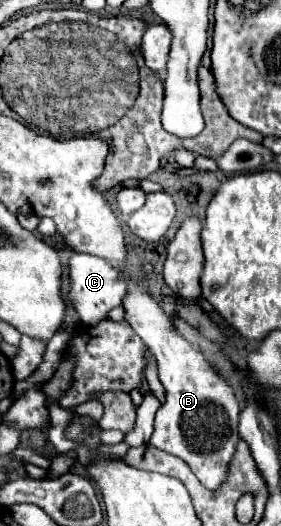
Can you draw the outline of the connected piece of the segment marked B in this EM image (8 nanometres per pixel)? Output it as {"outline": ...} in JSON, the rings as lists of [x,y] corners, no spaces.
{"outline":[[[140,290],[128,292],[122,306],[126,310],[126,322],[154,352],[160,382],[166,390],[166,400],[156,412],[150,444],[182,458],[200,482],[208,484],[212,490],[218,488],[224,482],[226,468],[238,440],[238,416],[242,412],[242,400],[238,398],[236,390],[212,370],[198,346],[184,340],[172,328],[172,322],[150,294]]]}

